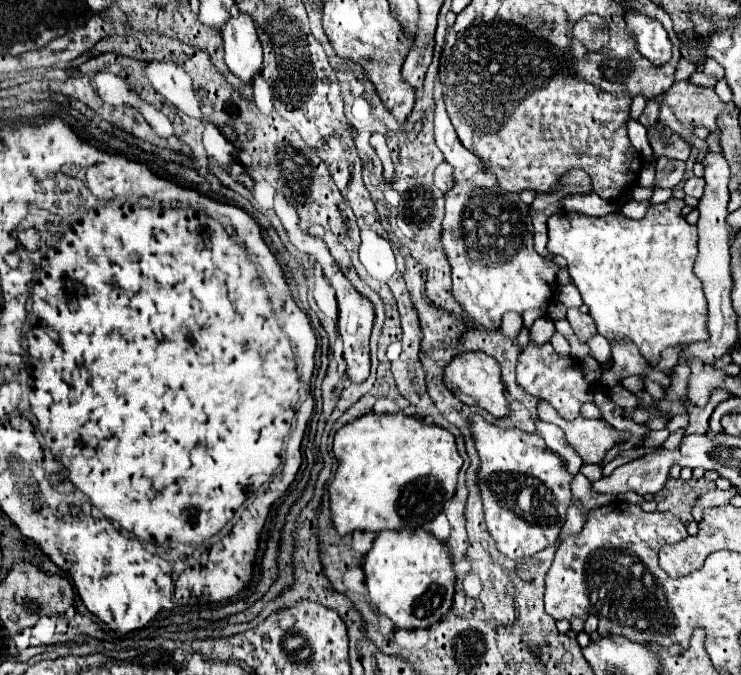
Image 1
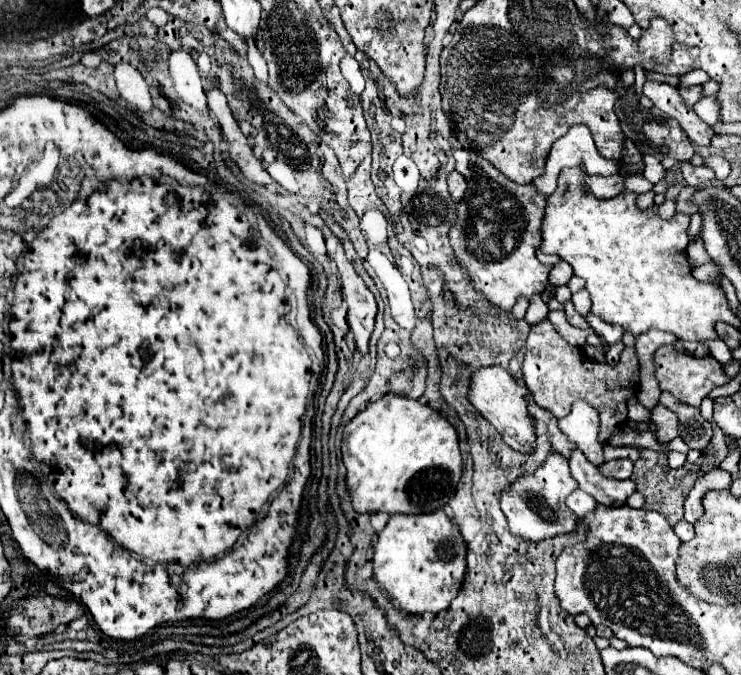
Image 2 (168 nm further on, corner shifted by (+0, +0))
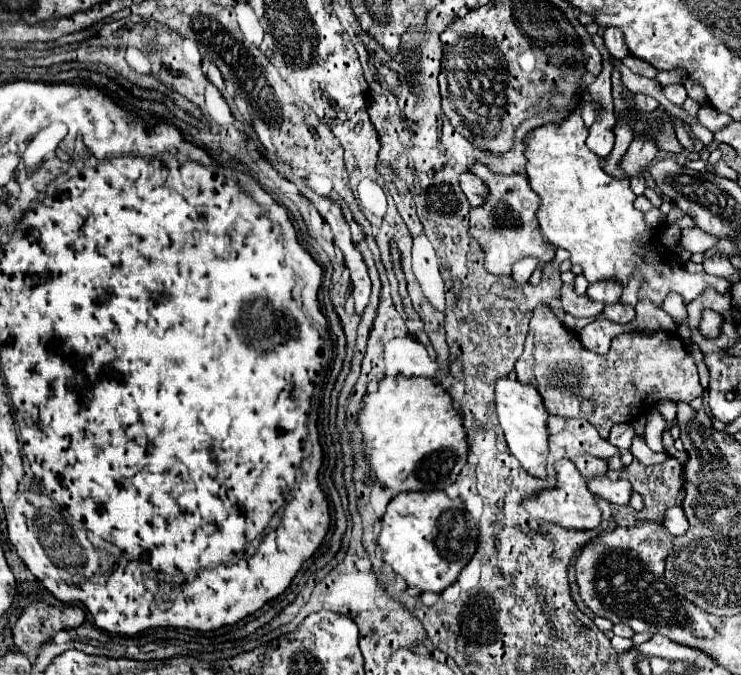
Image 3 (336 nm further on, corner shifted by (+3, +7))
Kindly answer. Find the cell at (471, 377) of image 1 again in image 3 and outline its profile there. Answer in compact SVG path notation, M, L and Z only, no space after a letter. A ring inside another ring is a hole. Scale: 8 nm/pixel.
M506 377L496 379L496 415L500 427L506 435L506 443L520 465L534 477L546 477L546 457L548 457L548 431L546 431L546 409L540 401L538 391L532 385L522 385L520 381L510 381Z

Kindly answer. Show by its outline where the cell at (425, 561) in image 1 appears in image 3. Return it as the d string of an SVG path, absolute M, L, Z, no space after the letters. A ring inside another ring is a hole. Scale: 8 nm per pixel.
M444 491L432 493L398 493L382 517L382 531L378 537L382 559L394 573L404 577L410 589L442 593L450 587L476 551L474 525L468 519L460 499L450 499ZM444 513L444 533L442 533Z

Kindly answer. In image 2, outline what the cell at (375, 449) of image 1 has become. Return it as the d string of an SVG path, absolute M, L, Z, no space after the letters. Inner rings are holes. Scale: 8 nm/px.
M385 394L377 402L371 402L345 426L341 452L347 466L347 486L353 498L353 508L359 514L435 512L447 504L463 472L463 458L457 446L457 430L441 416L441 412L435 412L429 404L409 396Z

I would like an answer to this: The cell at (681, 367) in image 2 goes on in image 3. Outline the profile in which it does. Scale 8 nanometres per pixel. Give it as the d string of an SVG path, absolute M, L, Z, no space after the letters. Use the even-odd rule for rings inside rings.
M538 305L532 313L530 319L530 329L526 335L524 343L524 353L516 361L516 375L520 383L528 383L536 387L540 393L544 407L548 413L560 415L560 417L580 417L580 397L592 397L596 401L596 413L592 413L592 425L598 429L600 437L608 439L608 433L614 425L618 423L628 423L640 413L648 411L650 407L650 395L652 395L652 405L660 399L670 399L670 401L684 401L690 403L698 395L702 395L702 385L698 381L698 371L694 357L686 351L682 339L676 333L622 333L612 339L612 347L606 355L596 355L592 351L586 351L578 335L566 329L564 325L558 323L558 319L552 315L548 305Z

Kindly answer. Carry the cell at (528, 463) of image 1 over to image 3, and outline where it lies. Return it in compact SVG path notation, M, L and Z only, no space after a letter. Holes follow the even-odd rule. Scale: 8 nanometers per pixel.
M560 459L554 465L556 469L556 485L544 491L538 491L536 495L526 497L520 505L536 519L550 521L558 527L566 529L596 529L600 525L600 509L596 507L594 497L588 493L584 485L584 477L576 469L576 465L570 459Z

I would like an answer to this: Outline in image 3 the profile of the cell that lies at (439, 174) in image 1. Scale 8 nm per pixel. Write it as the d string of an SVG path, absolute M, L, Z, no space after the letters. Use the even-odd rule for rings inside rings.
M462 173L460 175L460 189L464 189L464 195L468 197L468 203L472 207L482 205L486 199L486 185L482 183L482 179L478 179L472 173Z

